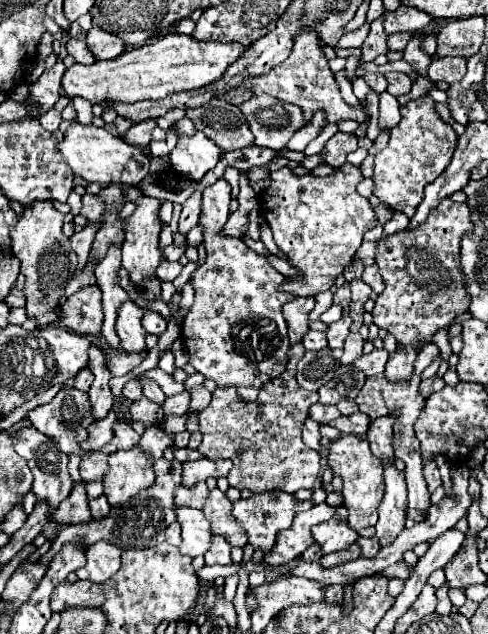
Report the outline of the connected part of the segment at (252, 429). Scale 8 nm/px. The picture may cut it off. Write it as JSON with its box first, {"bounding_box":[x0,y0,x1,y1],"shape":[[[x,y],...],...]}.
{"bounding_box":[199,343,319,493],"shape":[[[301,343],[291,345],[285,373],[269,381],[269,385],[261,389],[257,401],[237,405],[237,393],[233,393],[233,389],[215,389],[209,407],[199,413],[203,433],[199,453],[207,459],[233,461],[233,469],[227,477],[231,487],[251,489],[253,493],[273,489],[295,493],[299,489],[315,487],[319,477],[319,453],[303,443],[301,425],[319,395],[301,389],[293,377],[295,365],[303,355],[305,347]]]}

